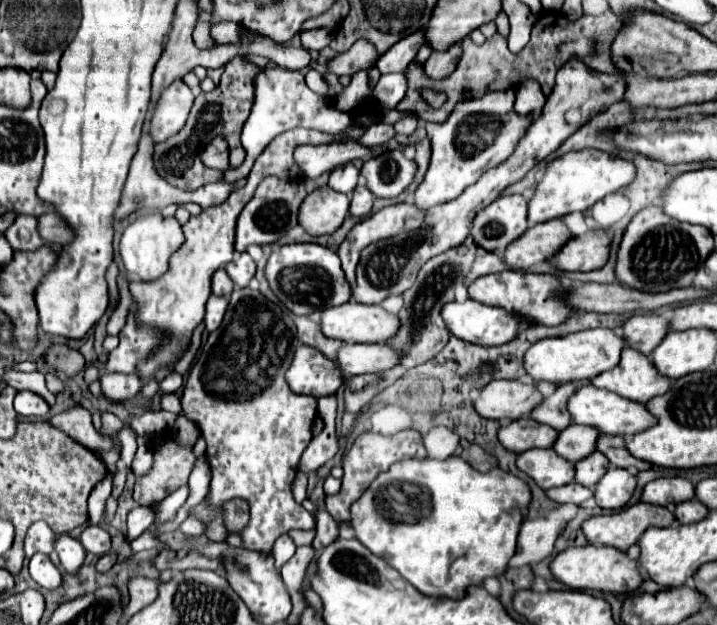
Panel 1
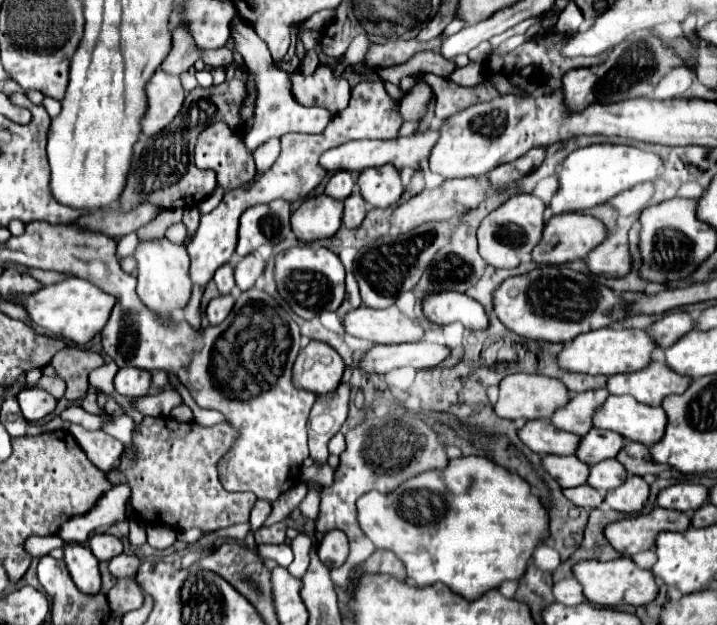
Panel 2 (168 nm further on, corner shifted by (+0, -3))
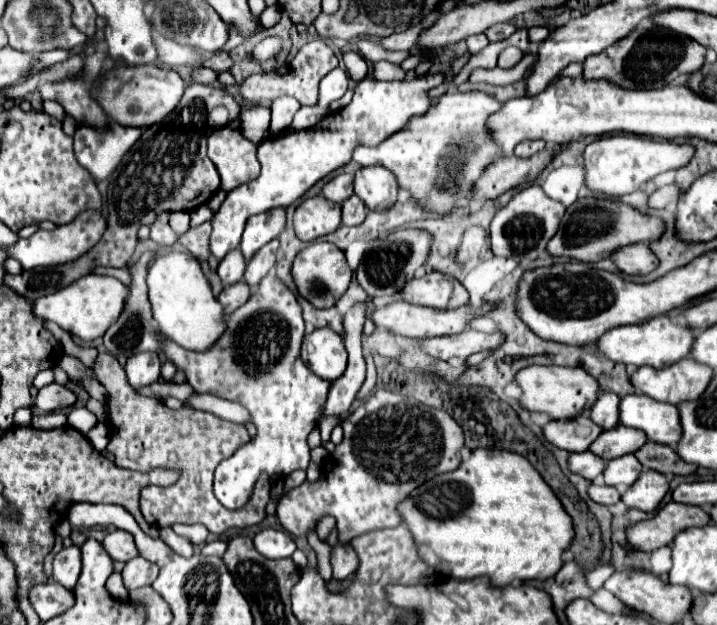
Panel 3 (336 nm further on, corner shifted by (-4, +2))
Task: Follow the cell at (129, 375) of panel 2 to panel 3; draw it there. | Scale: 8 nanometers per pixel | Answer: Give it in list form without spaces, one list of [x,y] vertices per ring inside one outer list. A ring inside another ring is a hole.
[[[156,352],[134,354],[126,362],[126,376],[132,388],[148,386],[160,378],[160,358]]]

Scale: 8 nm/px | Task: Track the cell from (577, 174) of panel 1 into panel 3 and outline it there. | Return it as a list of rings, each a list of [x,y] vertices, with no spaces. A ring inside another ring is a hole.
[[[620,134],[620,136],[606,136],[594,140],[584,150],[584,166],[586,166],[586,186],[590,190],[602,192],[610,198],[620,198],[638,190],[642,184],[652,180],[654,176],[678,170],[686,166],[694,156],[694,146],[678,144],[670,140],[654,140],[646,136],[634,134]]]

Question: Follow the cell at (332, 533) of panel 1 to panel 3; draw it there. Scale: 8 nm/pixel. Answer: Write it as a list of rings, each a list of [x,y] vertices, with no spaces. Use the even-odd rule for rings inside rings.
[[[336,544],[332,552],[334,578],[344,580],[358,570],[358,556],[350,544]]]

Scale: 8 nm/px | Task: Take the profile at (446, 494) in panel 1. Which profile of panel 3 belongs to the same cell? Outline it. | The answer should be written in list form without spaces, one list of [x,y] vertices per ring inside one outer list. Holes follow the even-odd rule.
[[[498,448],[474,450],[454,472],[438,474],[428,480],[398,508],[418,544],[420,558],[434,568],[438,568],[440,560],[440,572],[458,580],[488,576],[494,586],[508,586],[534,578],[546,580],[562,568],[562,554],[572,542],[572,518],[556,500],[552,488],[524,456]]]

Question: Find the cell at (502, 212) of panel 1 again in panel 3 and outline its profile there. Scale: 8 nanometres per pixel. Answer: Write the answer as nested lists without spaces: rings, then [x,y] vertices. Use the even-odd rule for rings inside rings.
[[[532,184],[530,188],[520,190],[504,208],[498,210],[490,224],[492,234],[492,252],[496,256],[514,258],[518,262],[522,260],[536,260],[542,252],[546,252],[548,240],[556,234],[556,228],[564,216],[566,208],[544,194],[544,190],[538,184]]]

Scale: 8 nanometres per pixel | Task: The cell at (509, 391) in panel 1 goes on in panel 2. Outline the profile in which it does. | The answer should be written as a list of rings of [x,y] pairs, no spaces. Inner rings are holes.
[[[508,375],[500,381],[500,397],[494,403],[494,411],[498,417],[502,419],[550,419],[552,413],[566,405],[566,401],[570,399],[568,389],[550,377],[542,377],[542,375]]]

